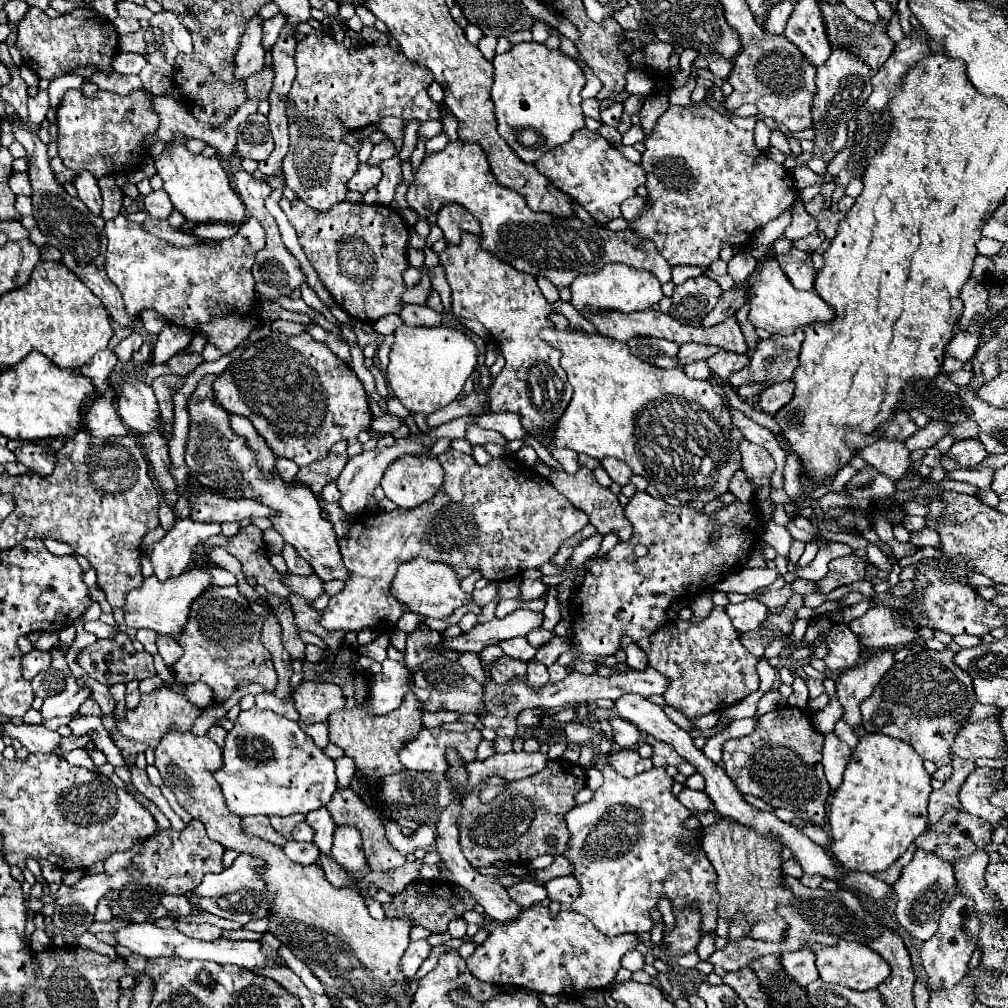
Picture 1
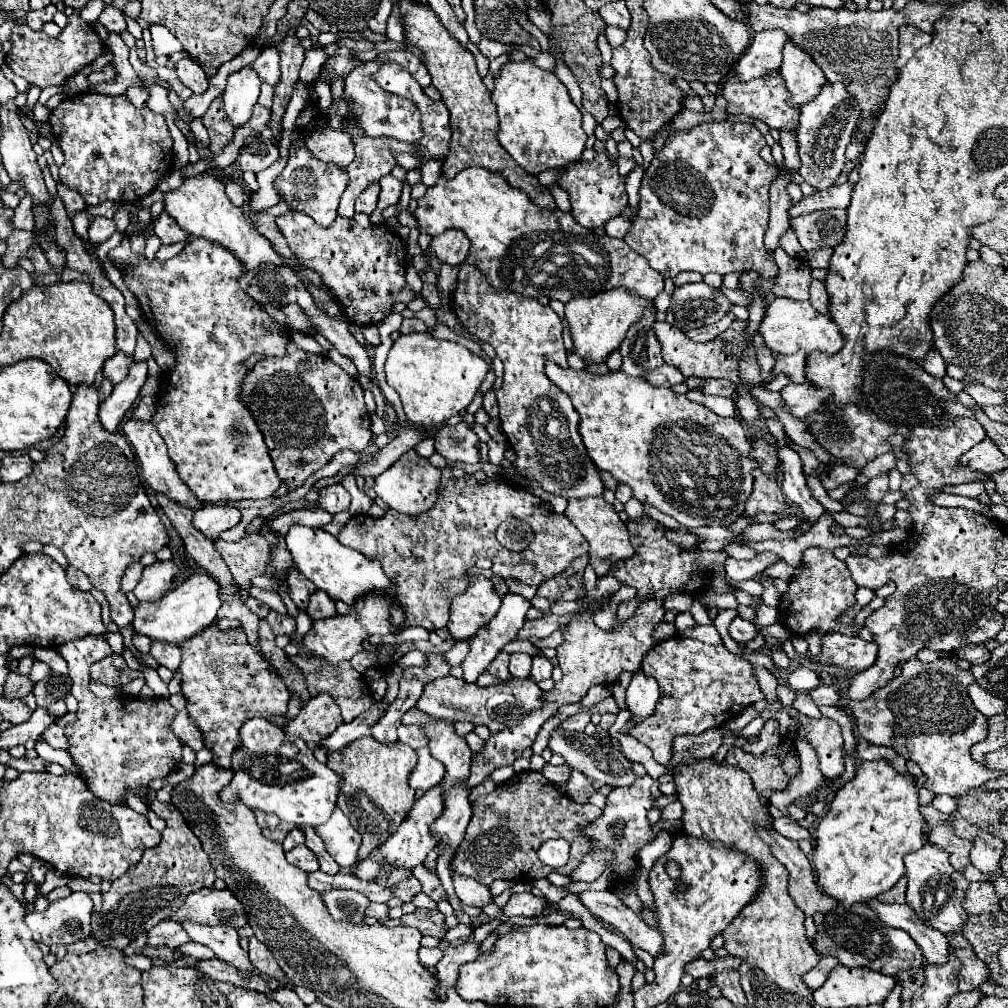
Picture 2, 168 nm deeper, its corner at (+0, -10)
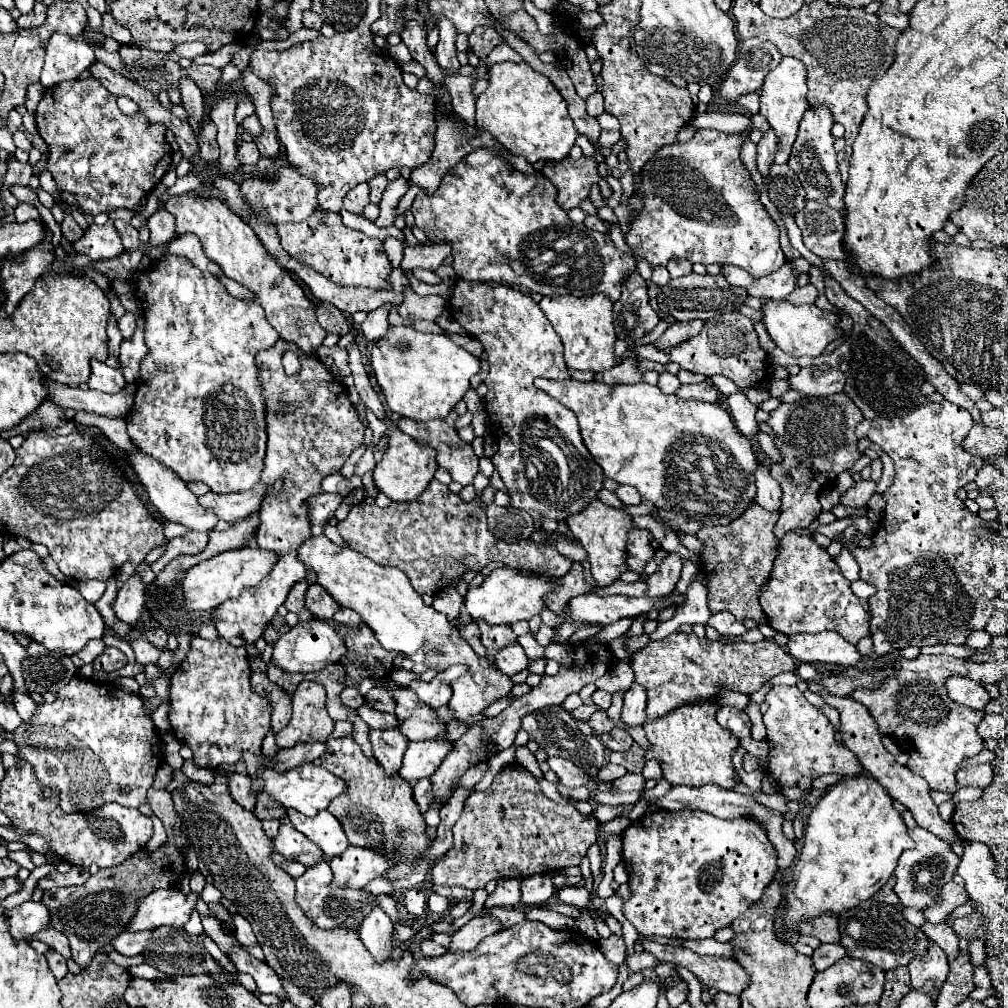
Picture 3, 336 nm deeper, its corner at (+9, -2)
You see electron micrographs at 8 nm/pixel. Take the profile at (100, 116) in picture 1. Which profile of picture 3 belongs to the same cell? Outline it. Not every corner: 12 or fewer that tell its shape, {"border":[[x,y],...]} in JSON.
{"border":[[97,79],[45,89],[47,171],[83,213],[135,209],[165,127]]}

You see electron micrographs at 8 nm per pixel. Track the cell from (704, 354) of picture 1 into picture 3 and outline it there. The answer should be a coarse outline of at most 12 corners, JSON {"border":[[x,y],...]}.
{"border":[[635,357],[595,373],[599,383],[639,383]]}

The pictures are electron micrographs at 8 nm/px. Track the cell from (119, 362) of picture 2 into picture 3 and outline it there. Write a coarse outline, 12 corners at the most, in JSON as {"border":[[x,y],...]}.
{"border":[[93,359],[89,389],[117,393],[127,383],[119,369]]}

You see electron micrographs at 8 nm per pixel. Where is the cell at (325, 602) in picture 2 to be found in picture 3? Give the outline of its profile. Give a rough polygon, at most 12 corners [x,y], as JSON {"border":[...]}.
{"border":[[311,585],[305,607],[319,619],[331,619],[339,603],[321,587]]}

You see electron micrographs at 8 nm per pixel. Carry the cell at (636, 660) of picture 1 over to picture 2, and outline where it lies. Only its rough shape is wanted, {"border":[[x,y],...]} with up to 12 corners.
{"border":[[632,675],[626,691],[632,717],[654,713],[660,689],[654,677]]}

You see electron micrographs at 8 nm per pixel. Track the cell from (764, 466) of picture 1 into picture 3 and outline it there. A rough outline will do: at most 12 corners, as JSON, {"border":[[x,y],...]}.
{"border":[[757,503],[697,531],[709,611],[763,623],[779,519]]}

